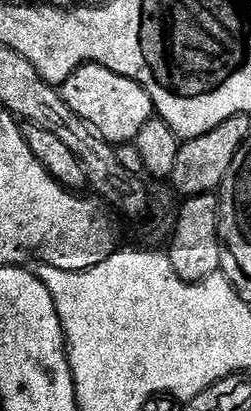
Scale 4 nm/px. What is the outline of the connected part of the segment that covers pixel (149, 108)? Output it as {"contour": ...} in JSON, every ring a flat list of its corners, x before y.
{"contour":[[85,64,82,68,76,68,71,78,60,85,59,91,67,106,71,106,79,118,87,121,99,136,114,146,136,141,139,130,143,130,143,126,147,126,147,122,155,116,151,98,143,86,98,64]]}

